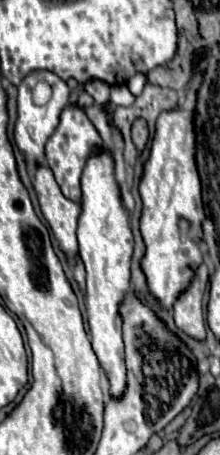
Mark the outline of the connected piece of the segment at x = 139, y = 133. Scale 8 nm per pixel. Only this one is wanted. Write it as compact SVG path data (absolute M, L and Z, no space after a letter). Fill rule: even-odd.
M136 119L136 123L132 125L132 141L134 141L136 149L142 153L148 143L148 125L144 119Z

